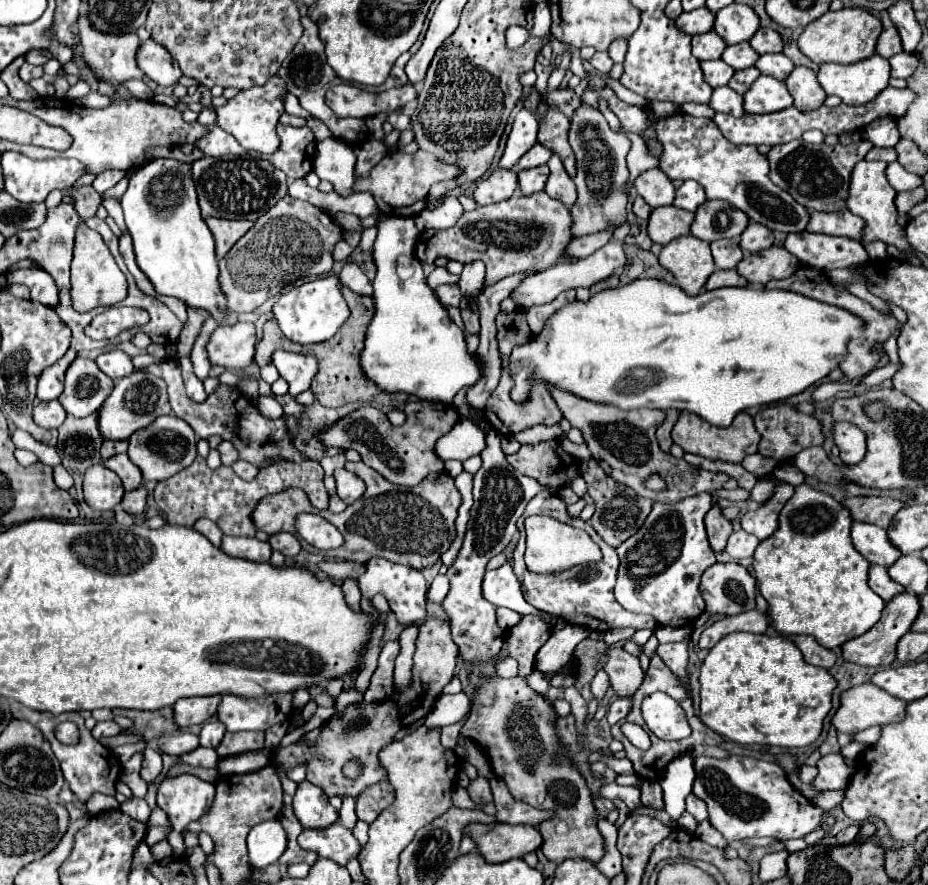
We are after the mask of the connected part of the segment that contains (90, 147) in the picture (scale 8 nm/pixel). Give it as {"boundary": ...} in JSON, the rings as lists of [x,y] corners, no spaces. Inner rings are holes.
{"boundary":[[[8,98],[8,102],[24,112],[38,116],[46,124],[64,128],[74,138],[74,142],[66,152],[62,152],[62,156],[80,160],[92,174],[100,174],[110,168],[124,172],[138,168],[144,166],[148,148],[172,148],[194,144],[200,140],[200,136],[206,136],[206,128],[202,124],[186,124],[176,108],[168,108],[152,100],[114,100],[108,108],[102,110],[84,108],[76,102],[60,98],[36,98],[32,102],[18,102],[14,98]]]}

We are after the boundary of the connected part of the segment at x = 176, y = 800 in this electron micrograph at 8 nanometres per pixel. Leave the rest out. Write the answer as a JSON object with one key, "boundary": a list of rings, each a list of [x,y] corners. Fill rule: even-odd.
{"boundary":[[[180,774],[166,778],[158,786],[158,806],[168,814],[172,830],[167,840],[173,849],[173,857],[180,858],[186,852],[182,830],[198,820],[214,800],[214,784],[204,782],[192,774]]]}

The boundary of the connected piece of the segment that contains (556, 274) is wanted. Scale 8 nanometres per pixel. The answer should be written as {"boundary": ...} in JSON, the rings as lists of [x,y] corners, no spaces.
{"boundary":[[[608,242],[604,248],[596,250],[594,254],[590,254],[588,258],[582,258],[578,262],[572,264],[558,264],[554,268],[548,268],[546,272],[536,272],[534,276],[528,276],[514,292],[512,298],[516,302],[518,308],[530,308],[530,306],[538,306],[538,304],[548,304],[550,300],[556,298],[556,294],[566,292],[566,290],[578,290],[578,288],[590,288],[606,278],[610,278],[612,274],[620,274],[626,268],[628,260],[624,256],[622,250],[622,242]]]}

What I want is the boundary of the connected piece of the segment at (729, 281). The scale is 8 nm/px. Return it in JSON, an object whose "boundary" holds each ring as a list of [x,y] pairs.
{"boundary":[[[716,270],[704,290],[714,290],[714,288],[722,288],[722,286],[746,286],[746,280],[736,272],[736,270]]]}

